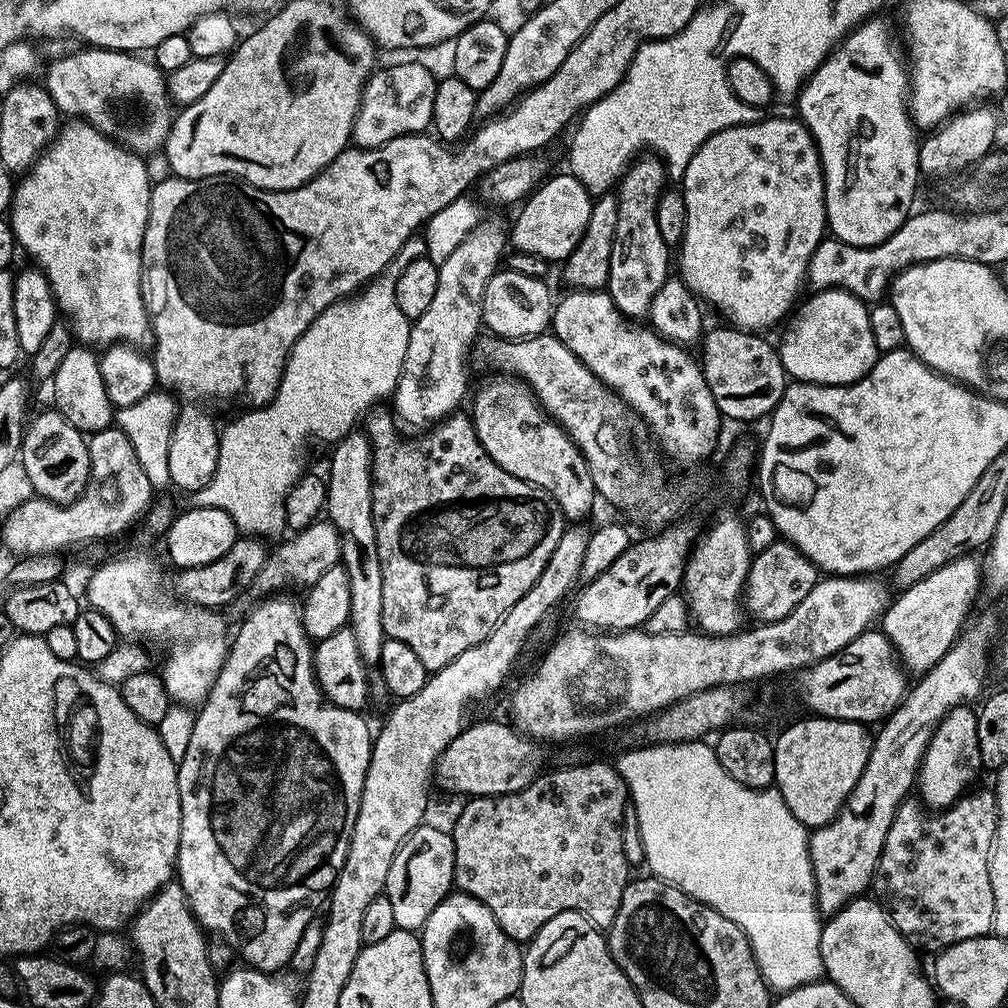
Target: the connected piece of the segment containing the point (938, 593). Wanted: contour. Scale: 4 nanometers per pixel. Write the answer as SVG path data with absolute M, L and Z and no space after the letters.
M961 554L933 573L926 574L920 581L901 591L896 596L897 600L895 597L884 612L884 636L892 643L900 663L909 673L930 671L969 623L968 611L976 595L982 592L982 564L972 556L975 555Z

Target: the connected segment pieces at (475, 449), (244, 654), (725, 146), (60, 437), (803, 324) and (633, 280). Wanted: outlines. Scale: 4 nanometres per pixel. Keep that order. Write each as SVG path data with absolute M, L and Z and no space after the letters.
M377 411L369 415L366 420L366 435L372 442L372 513L376 519L376 545L382 566L382 582L384 583L384 634L387 639L401 640L422 658L422 666L431 674L437 672L442 666L454 662L464 648L474 646L498 626L498 622L538 582L538 574L546 570L546 562L550 562L550 554L554 554L554 546L558 546L558 538L562 538L566 521L558 502L544 488L534 486L522 478L514 478L490 458L490 454L481 446L472 425L471 415L453 414L440 421L427 433L420 434L417 440L403 440L396 433L398 424L391 415Z
M276 594L271 598L261 599L261 604L256 604L248 612L248 617L240 624L240 629L237 630L236 636L231 637L230 647L228 649L228 657L224 660L222 670L218 674L218 678L208 699L203 704L199 705L196 712L196 721L194 722L194 734L190 734L190 746L186 746L186 754L178 761L178 794L182 802L182 834L180 835L180 849L178 850L178 858L176 859L175 875L178 877L178 883L183 889L188 899L188 905L191 906L192 912L196 916L200 927L212 934L219 934L225 938L237 938L236 936L244 936L244 948L242 944L242 956L244 956L249 965L263 965L264 955L267 952L276 952L276 960L283 966L288 966L291 962L295 948L298 946L299 939L302 938L303 931L311 920L317 919L320 908L325 907L326 901L329 899L331 890L336 885L338 874L342 870L342 866L346 862L346 850L350 850L350 838L354 830L354 818L358 818L358 810L362 802L362 786L366 778L366 770L370 766L370 758L372 757L372 741L374 739L373 729L368 729L368 724L363 720L363 715L360 712L352 712L348 708L340 708L336 704L332 704L324 696L324 691L320 688L320 684L316 681L316 670L312 666L312 654L314 651L313 641L310 639L307 630L304 629L304 617L302 608L299 603L296 604L292 600L283 600L283 595Z
M795 115L792 116L772 116L769 120L756 120L753 124L745 122L738 126L730 126L726 130L718 130L718 134L706 138L706 142L702 142L702 146L698 146L698 154L694 154L694 158L690 158L682 181L686 224L685 234L678 245L678 252L680 252L678 279L705 305L713 304L728 319L725 321L731 327L739 328L741 332L767 333L767 328L774 327L776 323L779 325L793 311L794 305L797 303L796 295L799 294L800 287L805 287L806 284L808 264L816 253L820 241L826 236L828 219L824 205L824 171L820 165L820 155L816 149L814 138L804 121Z
M55 410L31 417L20 442L19 463L24 463L28 484L35 495L55 504L73 504L86 490L90 478L90 450L85 433L80 432L65 416Z
M821 288L811 294L813 296L804 305L801 303L791 313L790 319L783 325L784 337L778 340L780 361L785 373L793 381L801 380L811 384L853 384L861 380L878 359L874 333L870 331L869 305L841 288Z
M644 154L628 165L614 192L618 202L618 230L614 230L614 250L610 250L610 274L606 290L616 309L629 318L647 317L650 302L654 302L654 294L658 294L658 290L662 290L662 286L670 279L670 272L668 272L670 247L662 240L656 213L660 196L666 191L664 180L666 181L664 161L655 154Z

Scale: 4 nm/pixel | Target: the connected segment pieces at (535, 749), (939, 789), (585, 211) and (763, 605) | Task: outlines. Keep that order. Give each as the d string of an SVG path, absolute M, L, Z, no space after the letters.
M500 720L469 723L438 758L434 780L448 792L461 792L464 798L517 792L541 775L545 767L539 747L533 737L524 735L511 723L503 724Z
M968 706L950 710L934 730L920 762L918 773L919 799L932 810L948 808L977 783L975 780L979 772L982 772L982 765L978 750L976 713Z
M549 175L540 187L519 205L518 211L520 213L517 214L516 221L511 221L510 224L510 244L515 251L534 254L545 262L553 262L552 260L563 262L568 259L574 246L578 246L578 242L582 242L582 234L586 234L586 222L590 222L590 210L594 197L585 190L582 182L578 182L576 176L563 175Z
M778 538L770 550L762 550L752 557L752 565L744 583L743 605L753 621L769 624L775 620L786 618L806 594L820 579L819 569L806 558L806 554L799 552L794 545L783 538Z

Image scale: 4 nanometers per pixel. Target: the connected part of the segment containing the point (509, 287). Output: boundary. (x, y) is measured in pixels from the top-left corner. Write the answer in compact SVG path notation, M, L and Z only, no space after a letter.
M497 270L486 282L486 294L482 298L482 324L488 328L493 337L505 340L525 340L528 336L539 336L549 331L552 322L552 310L554 307L554 295L544 285L545 281L539 276L527 276L507 270Z

